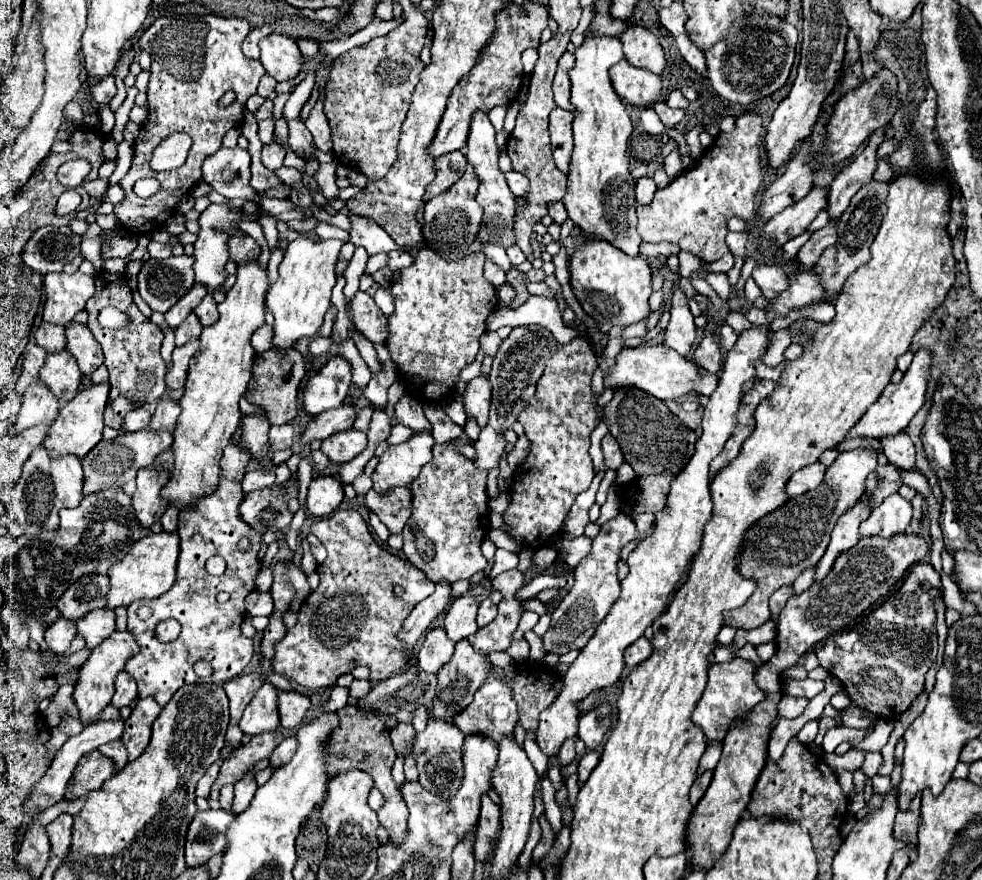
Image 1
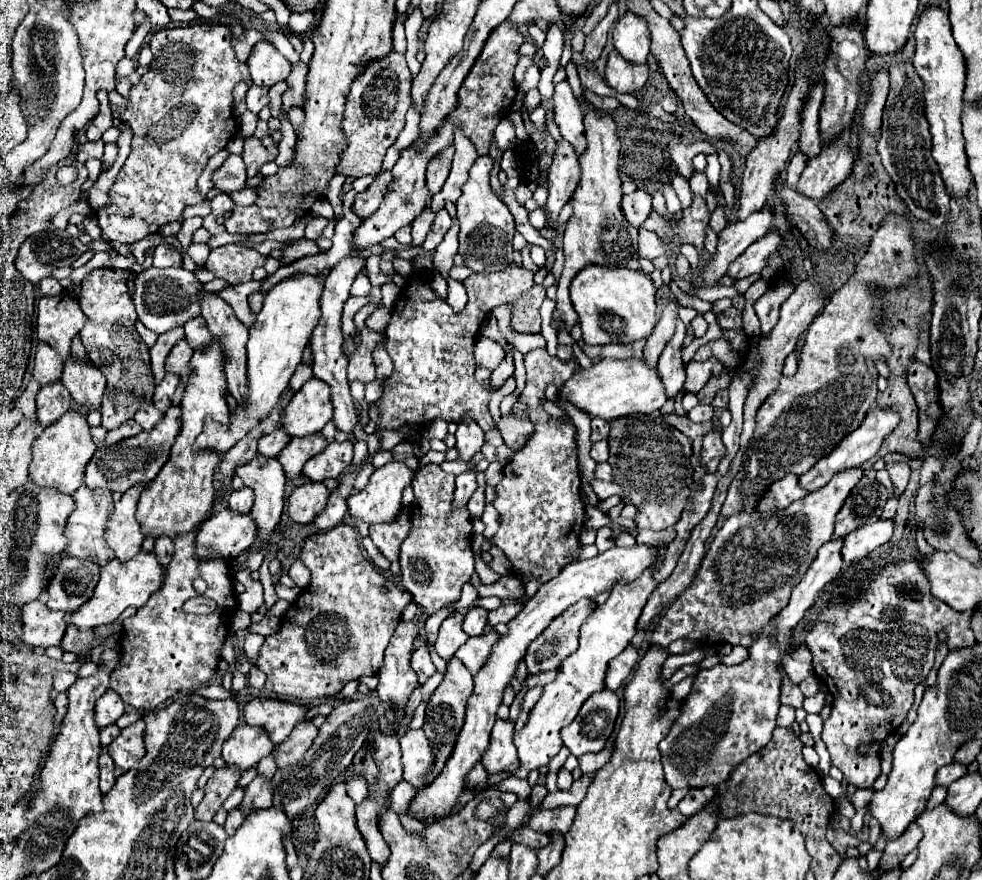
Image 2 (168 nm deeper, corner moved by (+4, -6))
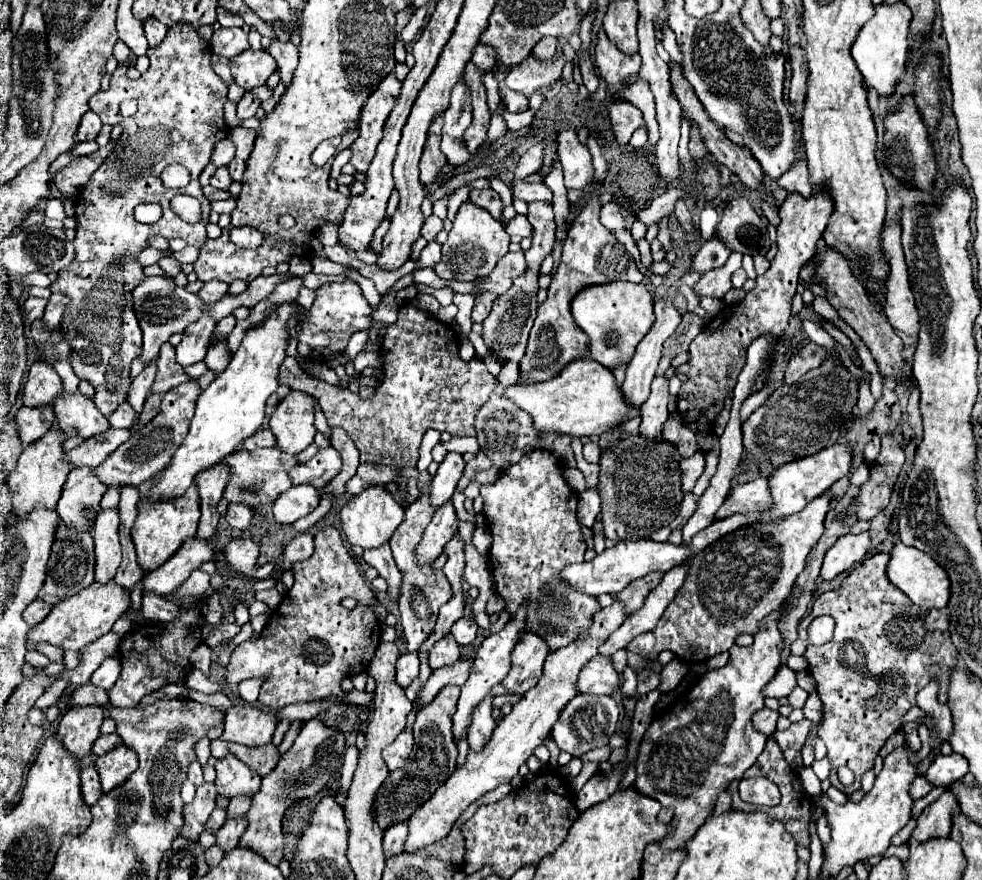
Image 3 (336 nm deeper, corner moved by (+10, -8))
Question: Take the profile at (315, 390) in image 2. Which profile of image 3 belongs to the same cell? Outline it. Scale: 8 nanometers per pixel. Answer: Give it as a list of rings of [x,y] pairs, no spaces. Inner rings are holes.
[[[291,390],[271,414],[269,428],[277,440],[279,450],[295,456],[313,442],[313,436],[317,434],[313,426],[313,404],[313,396]]]

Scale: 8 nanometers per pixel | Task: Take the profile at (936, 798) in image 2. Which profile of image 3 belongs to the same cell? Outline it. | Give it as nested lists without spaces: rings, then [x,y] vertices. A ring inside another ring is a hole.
[[[911,818],[911,820],[909,820],[909,822],[905,825],[905,827],[903,827],[897,834],[893,836],[893,838],[891,839],[891,844],[899,846],[907,842],[915,826],[916,826],[916,819]]]

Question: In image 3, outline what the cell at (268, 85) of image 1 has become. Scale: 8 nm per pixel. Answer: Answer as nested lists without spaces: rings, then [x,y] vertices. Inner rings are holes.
[[[247,92],[247,94],[241,98],[241,102],[237,104],[237,118],[239,118],[239,120],[253,118],[253,116],[255,116],[255,110],[257,110],[259,104],[261,104],[259,98],[255,98],[255,96],[251,96],[251,94]]]

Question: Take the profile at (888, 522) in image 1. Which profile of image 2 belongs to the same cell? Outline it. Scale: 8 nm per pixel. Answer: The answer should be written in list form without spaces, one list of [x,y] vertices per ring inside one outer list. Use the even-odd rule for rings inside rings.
[[[877,520],[873,524],[861,526],[861,530],[853,530],[853,534],[845,538],[845,544],[841,548],[845,564],[853,564],[865,558],[867,554],[871,554],[877,546],[889,542],[893,536],[893,530],[895,530],[893,520]]]

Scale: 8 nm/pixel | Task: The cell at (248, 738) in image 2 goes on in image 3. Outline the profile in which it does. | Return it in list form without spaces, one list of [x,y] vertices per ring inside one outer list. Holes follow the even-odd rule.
[[[225,756],[223,760],[217,760],[215,770],[217,770],[215,788],[219,796],[225,796],[229,800],[235,796],[253,798],[255,792],[259,792],[261,778],[235,756]]]

